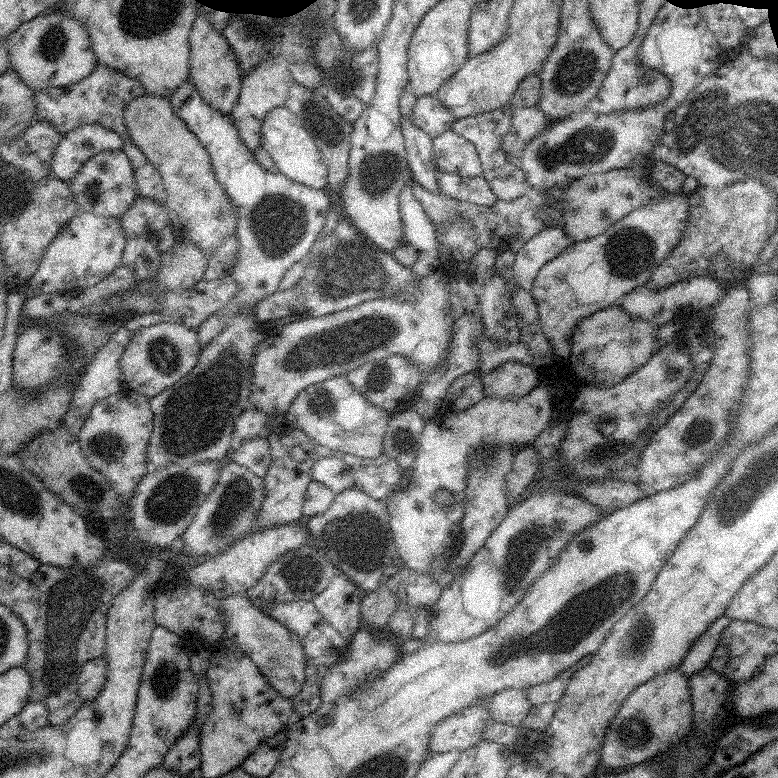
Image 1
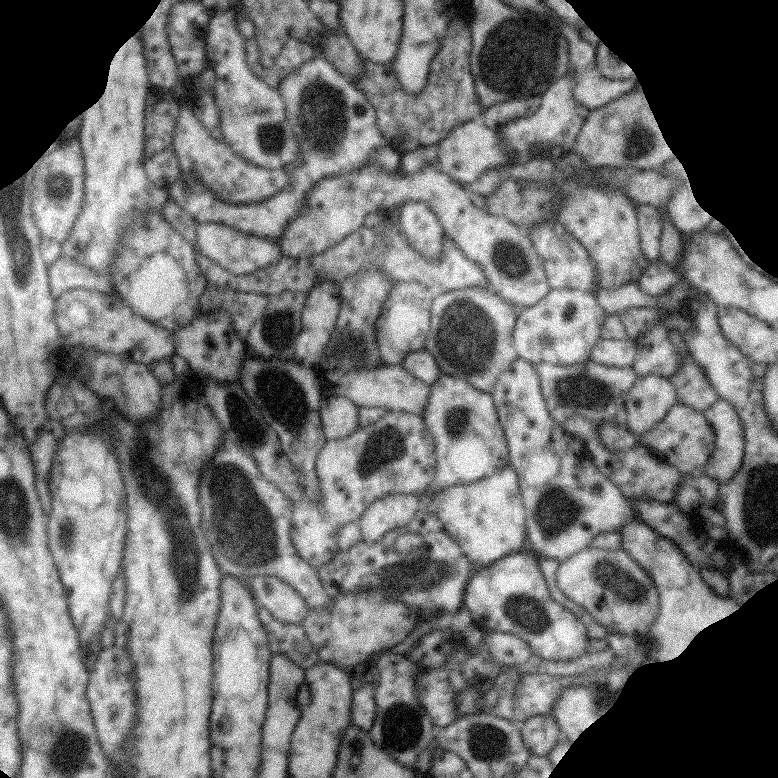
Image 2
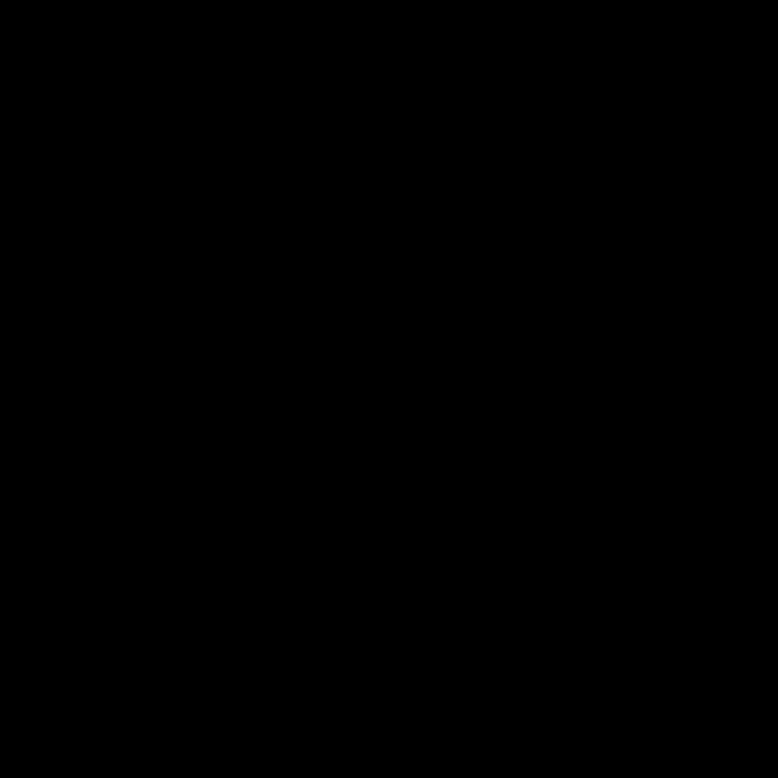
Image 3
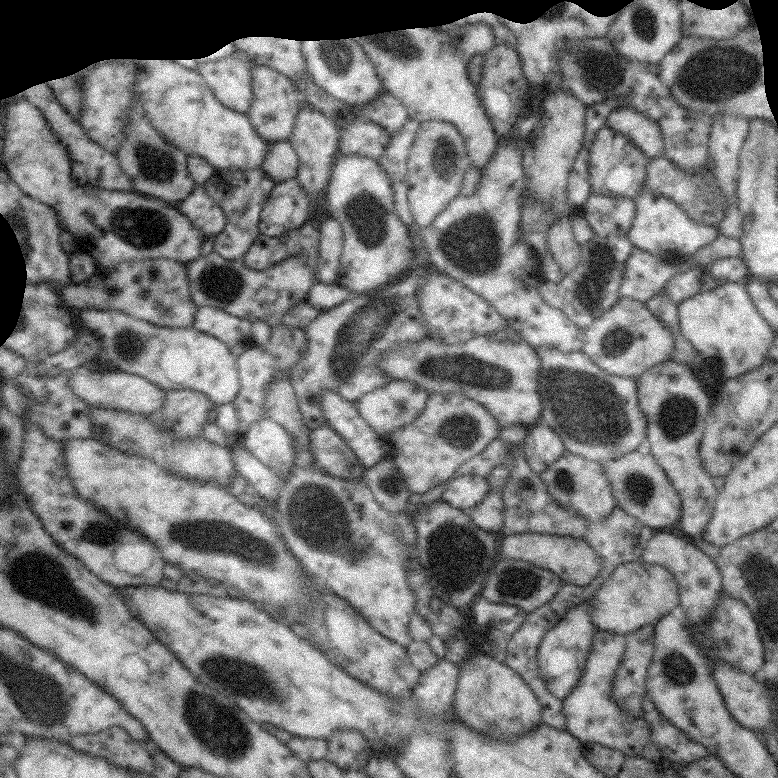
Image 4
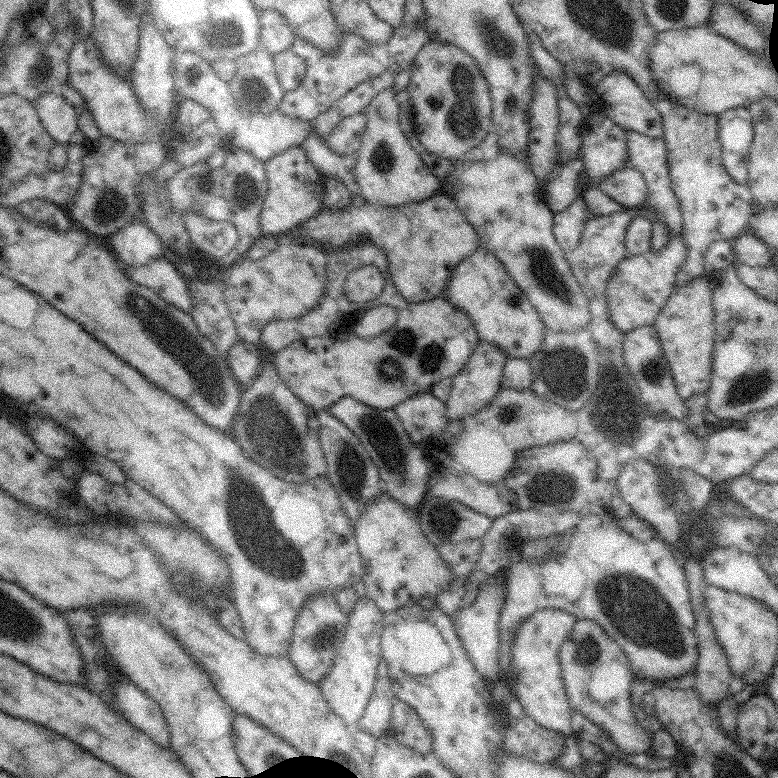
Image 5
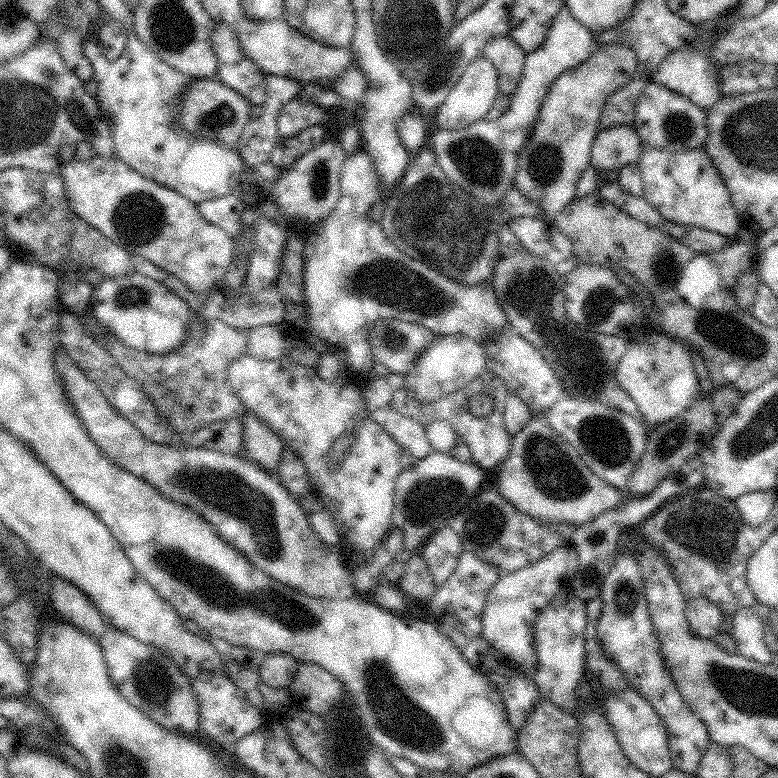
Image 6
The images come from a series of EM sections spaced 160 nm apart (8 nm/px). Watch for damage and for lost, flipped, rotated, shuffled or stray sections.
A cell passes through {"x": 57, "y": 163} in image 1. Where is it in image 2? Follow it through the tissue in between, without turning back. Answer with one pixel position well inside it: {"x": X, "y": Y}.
{"x": 725, "y": 459}

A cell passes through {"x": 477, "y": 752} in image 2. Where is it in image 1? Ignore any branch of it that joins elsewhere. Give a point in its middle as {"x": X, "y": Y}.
{"x": 486, "y": 130}

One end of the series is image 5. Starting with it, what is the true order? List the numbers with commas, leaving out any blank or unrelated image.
5, 2, 4, 1, 6

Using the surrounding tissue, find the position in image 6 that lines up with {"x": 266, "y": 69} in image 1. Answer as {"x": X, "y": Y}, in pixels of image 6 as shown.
{"x": 487, "y": 19}

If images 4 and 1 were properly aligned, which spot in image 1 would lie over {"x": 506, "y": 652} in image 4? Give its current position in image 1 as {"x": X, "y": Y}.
{"x": 336, "y": 637}

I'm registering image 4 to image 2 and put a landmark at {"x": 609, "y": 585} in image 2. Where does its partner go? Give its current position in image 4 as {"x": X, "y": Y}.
{"x": 433, "y": 171}

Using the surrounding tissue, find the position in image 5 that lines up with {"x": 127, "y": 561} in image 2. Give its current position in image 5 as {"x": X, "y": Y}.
{"x": 181, "y": 499}

